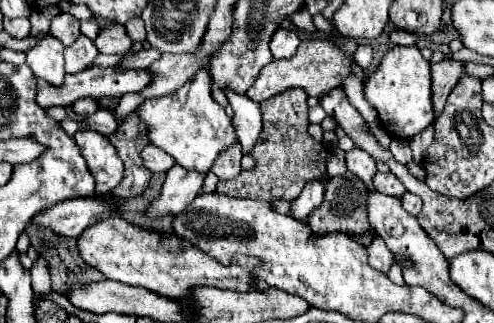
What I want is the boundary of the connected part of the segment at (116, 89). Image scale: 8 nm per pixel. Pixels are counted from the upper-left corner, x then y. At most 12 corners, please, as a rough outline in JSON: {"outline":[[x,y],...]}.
{"outline":[[93,66],[61,86],[39,82],[43,108],[143,92],[151,70]]}

